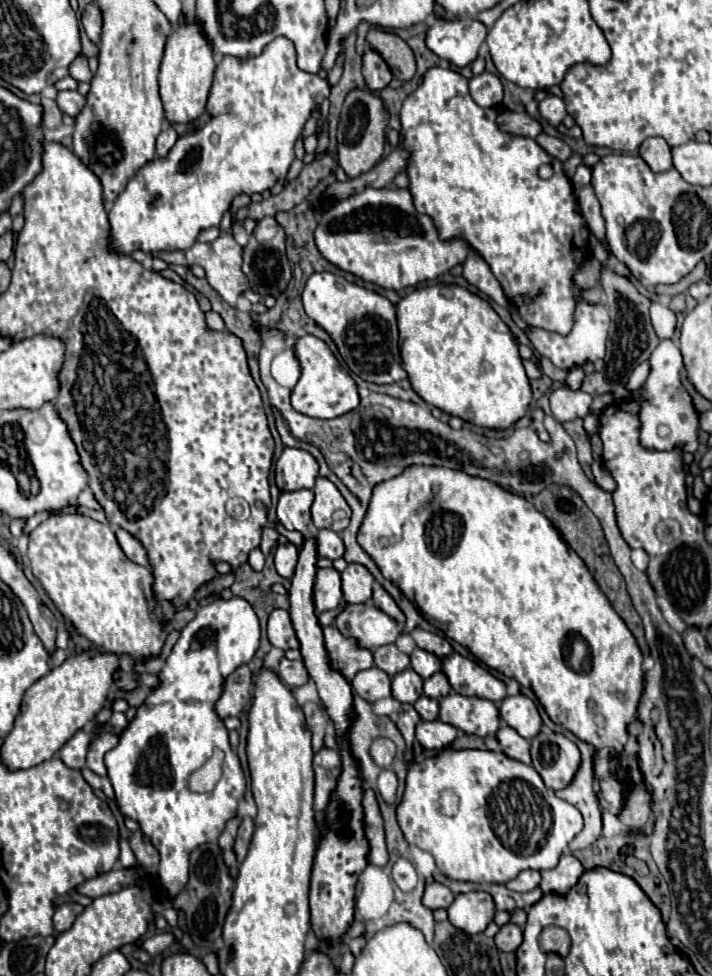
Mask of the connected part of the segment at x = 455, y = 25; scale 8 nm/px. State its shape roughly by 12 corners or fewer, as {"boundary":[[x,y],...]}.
{"boundary":[[437,18],[427,48],[457,68],[473,64],[487,28]]}

